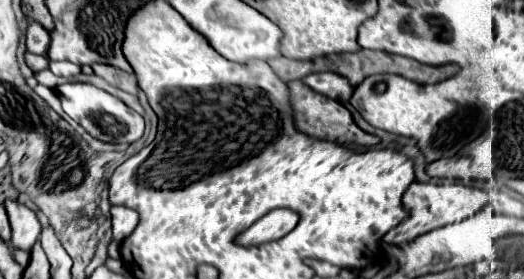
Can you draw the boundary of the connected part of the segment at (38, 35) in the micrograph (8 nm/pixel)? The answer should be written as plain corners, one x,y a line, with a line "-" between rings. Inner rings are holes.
29,20
27,34
25,34
27,50
35,52
35,54
45,54
47,52
47,44
49,44
49,32
45,28
41,28
41,24

